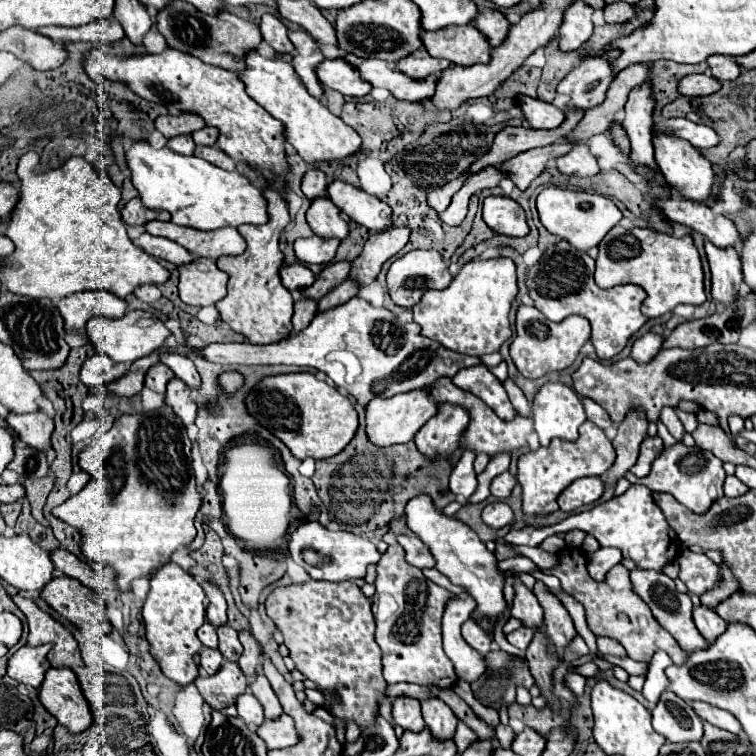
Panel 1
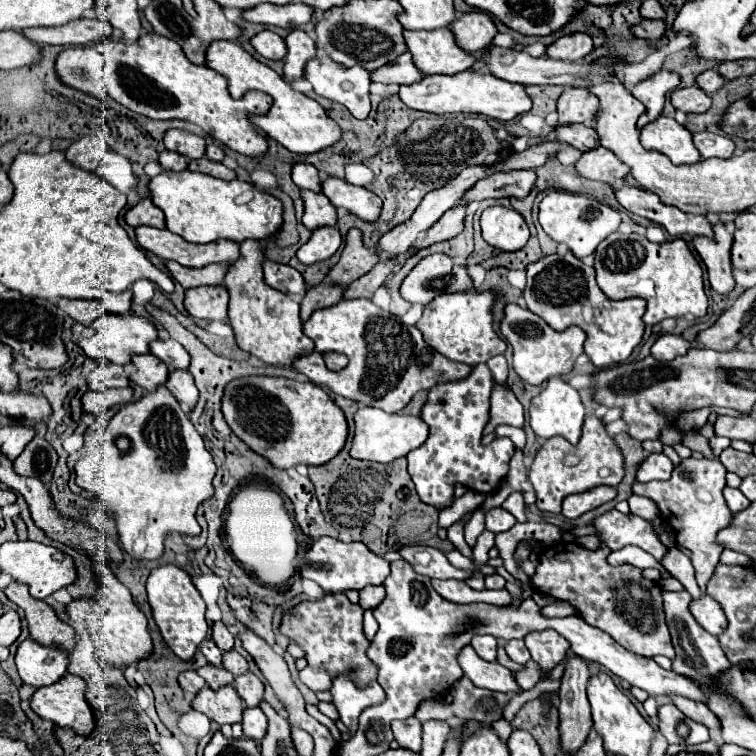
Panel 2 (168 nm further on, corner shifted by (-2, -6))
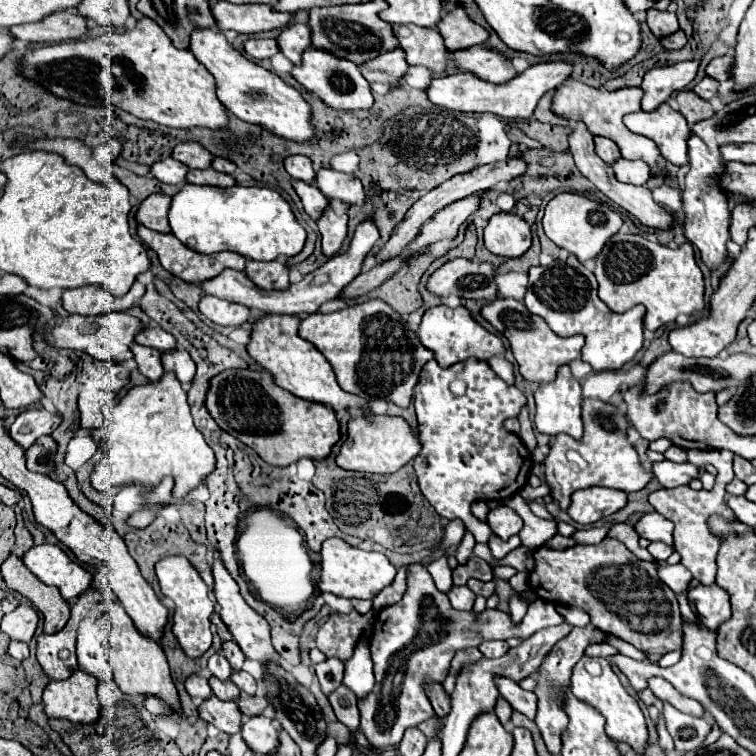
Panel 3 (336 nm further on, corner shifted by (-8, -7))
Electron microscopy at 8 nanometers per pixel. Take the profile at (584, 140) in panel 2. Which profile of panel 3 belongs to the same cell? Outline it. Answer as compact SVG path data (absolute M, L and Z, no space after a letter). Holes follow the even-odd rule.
M596 136L594 138L594 146L596 146L596 154L606 162L606 164L614 164L614 160L620 160L622 154L618 152L618 146L608 140L608 138L600 138Z

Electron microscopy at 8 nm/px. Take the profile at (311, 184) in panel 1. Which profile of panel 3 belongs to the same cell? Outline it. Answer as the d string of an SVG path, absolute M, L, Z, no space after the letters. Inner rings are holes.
M288 156L288 158L284 158L284 166L286 166L286 172L292 178L308 182L308 184L314 182L314 170L312 170L310 158L306 158L306 156Z

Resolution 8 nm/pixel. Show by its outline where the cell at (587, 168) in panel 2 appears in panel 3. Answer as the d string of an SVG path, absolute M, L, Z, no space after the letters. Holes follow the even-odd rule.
M620 158L612 168L614 168L616 178L620 182L634 184L634 186L644 186L654 176L650 166L644 160L624 160L624 158Z

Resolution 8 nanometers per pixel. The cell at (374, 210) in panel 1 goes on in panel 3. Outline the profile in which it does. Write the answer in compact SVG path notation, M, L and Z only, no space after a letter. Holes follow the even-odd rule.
M322 168L316 172L316 184L330 200L342 200L346 204L364 204L362 182L352 174Z

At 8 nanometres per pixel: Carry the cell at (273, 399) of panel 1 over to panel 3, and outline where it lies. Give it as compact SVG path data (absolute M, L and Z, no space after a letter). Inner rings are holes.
M230 368L210 380L206 410L216 424L250 446L270 466L286 466L300 458L322 460L340 440L340 426L330 406L312 404L276 386L268 372Z

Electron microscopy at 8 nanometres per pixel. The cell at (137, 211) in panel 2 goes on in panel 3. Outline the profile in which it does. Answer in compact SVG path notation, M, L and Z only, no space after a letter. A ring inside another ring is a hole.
M152 194L148 196L138 214L136 214L136 220L138 224L150 228L150 230L156 230L156 232L170 232L170 224L168 224L168 210L170 210L170 196L166 194Z

